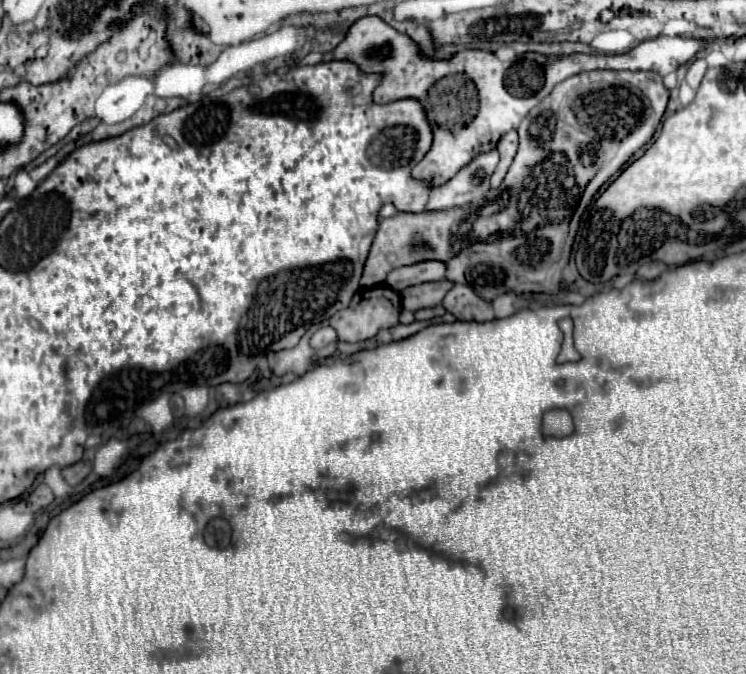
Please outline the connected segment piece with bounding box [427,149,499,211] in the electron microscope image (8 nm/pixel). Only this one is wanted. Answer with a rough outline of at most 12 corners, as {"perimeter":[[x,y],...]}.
{"perimeter":[[493,149],[431,189],[427,211],[479,201],[499,161]]}

